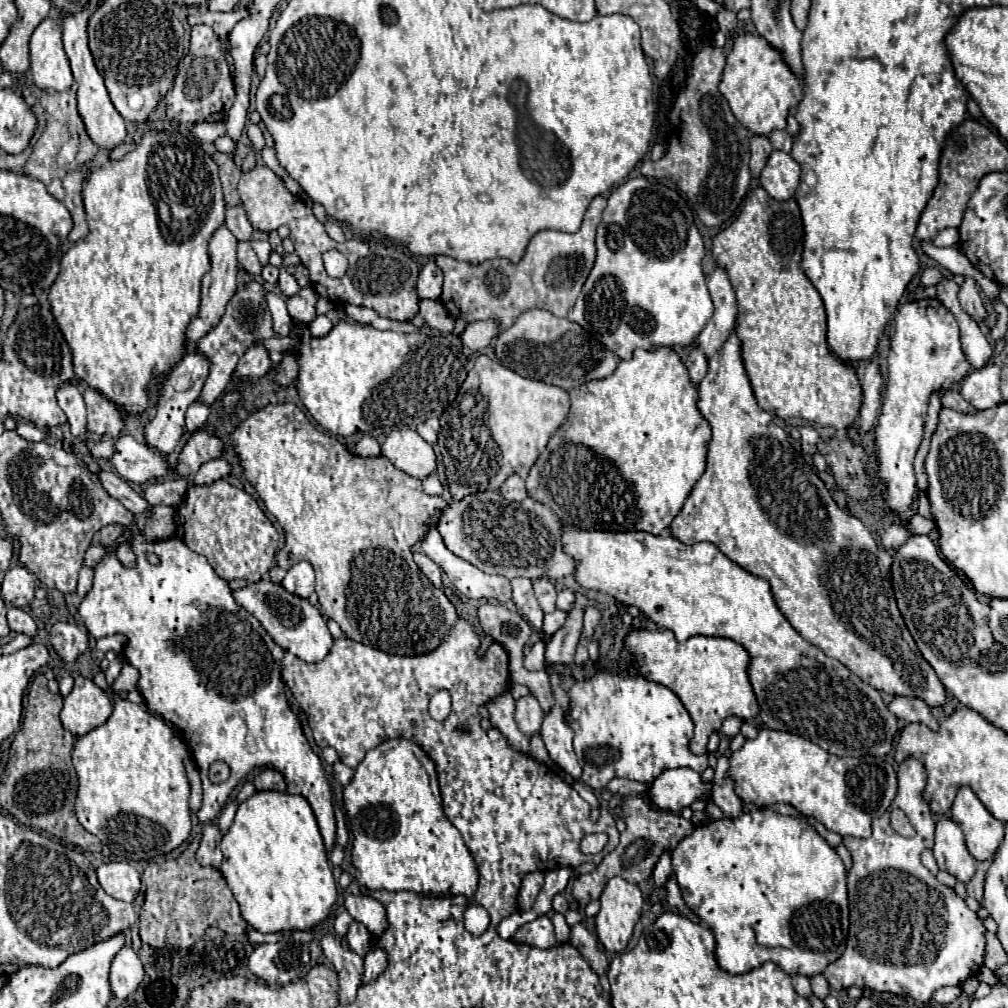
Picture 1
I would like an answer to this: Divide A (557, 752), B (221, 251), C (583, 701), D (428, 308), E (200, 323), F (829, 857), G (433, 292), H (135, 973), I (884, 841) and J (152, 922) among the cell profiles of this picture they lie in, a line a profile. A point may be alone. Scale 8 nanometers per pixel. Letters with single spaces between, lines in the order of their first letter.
A
B E
C
D
F
G
H
I
J

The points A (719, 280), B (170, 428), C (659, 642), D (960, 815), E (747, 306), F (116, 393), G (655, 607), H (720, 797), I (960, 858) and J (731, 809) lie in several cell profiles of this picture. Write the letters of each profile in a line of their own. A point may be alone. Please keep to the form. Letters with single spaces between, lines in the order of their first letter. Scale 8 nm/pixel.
A
B
C
D
E
F
G
H J
I

